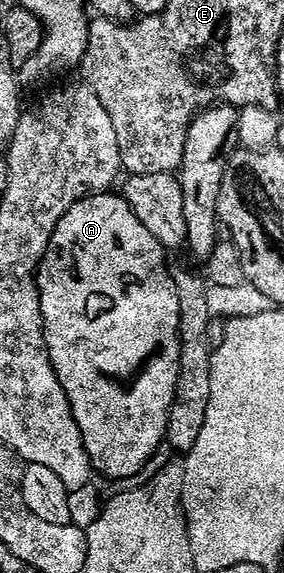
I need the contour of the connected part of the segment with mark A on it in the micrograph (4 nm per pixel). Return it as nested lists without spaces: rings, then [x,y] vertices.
[[[103,192],[90,194],[86,198],[76,200],[64,216],[56,224],[52,236],[48,240],[48,248],[38,261],[38,295],[40,296],[40,312],[42,313],[42,331],[48,348],[48,356],[56,376],[66,393],[72,416],[82,433],[82,443],[86,454],[90,457],[90,465],[95,471],[107,474],[107,479],[113,480],[132,476],[142,470],[142,466],[158,450],[166,436],[166,418],[173,400],[173,390],[176,388],[177,370],[180,364],[181,342],[178,339],[178,302],[177,288],[170,275],[171,267],[166,264],[167,251],[136,220],[136,212],[118,192]]]

